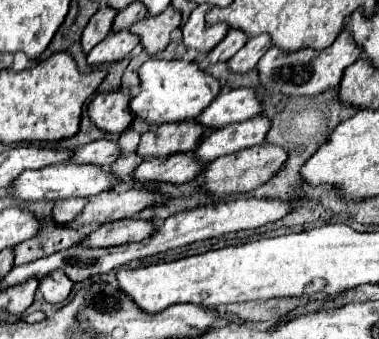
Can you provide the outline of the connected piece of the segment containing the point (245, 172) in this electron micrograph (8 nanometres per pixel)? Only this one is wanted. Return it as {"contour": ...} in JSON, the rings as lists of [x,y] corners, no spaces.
{"contour":[[[262,143],[262,145],[254,145],[248,149],[242,149],[238,153],[232,155],[224,155],[214,159],[212,163],[208,163],[208,167],[204,169],[204,181],[206,181],[206,189],[214,195],[224,195],[224,193],[248,193],[258,189],[260,185],[264,185],[268,179],[274,177],[274,173],[278,173],[286,163],[288,153],[282,151],[280,145],[274,143]]]}

